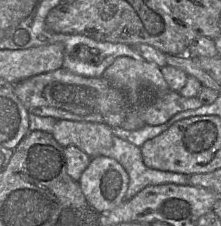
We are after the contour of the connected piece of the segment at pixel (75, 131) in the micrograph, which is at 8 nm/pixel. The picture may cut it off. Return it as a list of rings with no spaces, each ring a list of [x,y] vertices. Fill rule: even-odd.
[[[59,119],[54,125],[52,136],[62,146],[75,146],[90,158],[100,155],[102,149],[113,145],[112,128],[101,122],[77,122]]]

